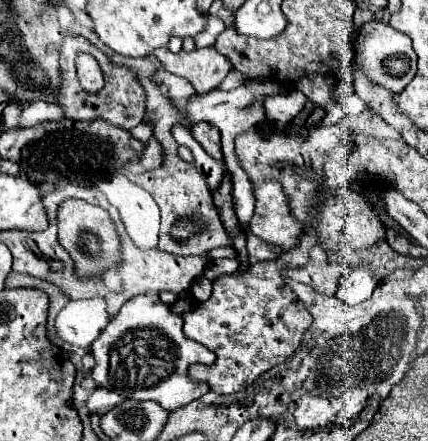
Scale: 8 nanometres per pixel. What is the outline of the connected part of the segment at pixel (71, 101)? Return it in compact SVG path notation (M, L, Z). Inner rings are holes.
M66 37L64 45L60 49L60 65L62 65L62 77L64 83L62 87L56 90L56 104L62 106L65 115L70 119L80 119L80 121L94 121L94 119L104 119L112 125L120 125L120 129L132 129L138 123L142 123L144 119L144 89L140 87L140 83L134 79L134 73L130 69L124 67L116 67L112 65L104 53L100 53L94 45L83 37ZM78 53L89 53L98 61L100 69L104 75L106 85L102 87L102 91L98 91L96 95L88 95L86 89L80 87L80 81L76 74L76 57Z

